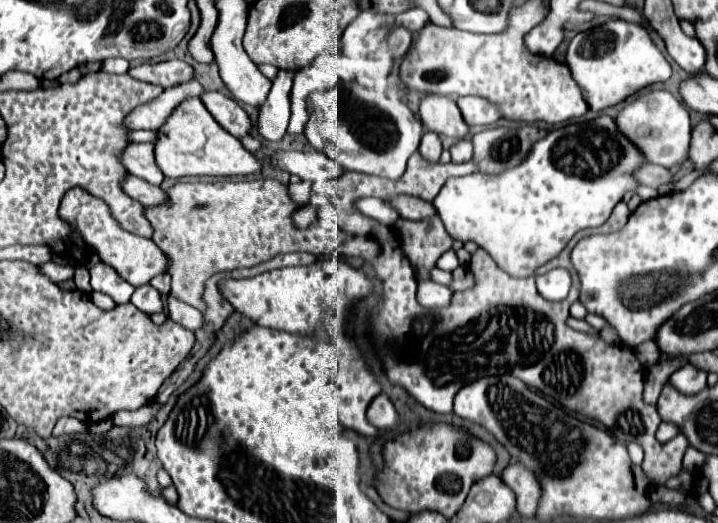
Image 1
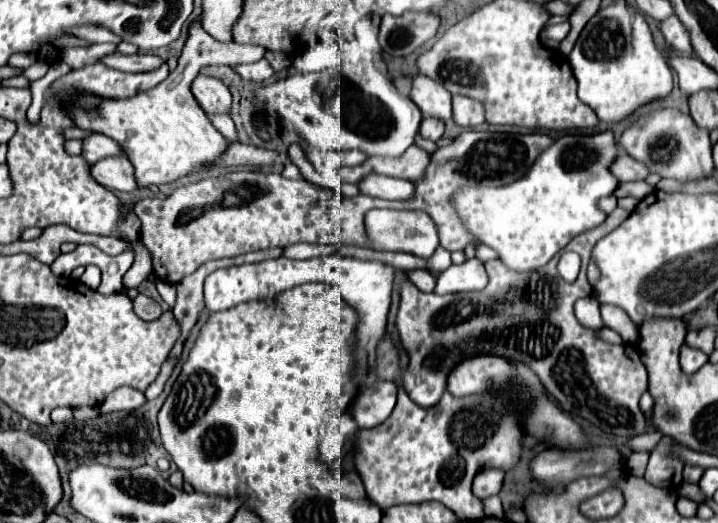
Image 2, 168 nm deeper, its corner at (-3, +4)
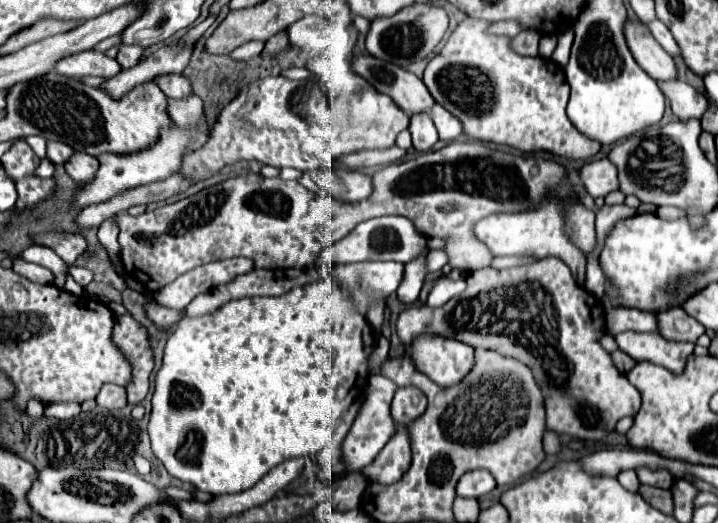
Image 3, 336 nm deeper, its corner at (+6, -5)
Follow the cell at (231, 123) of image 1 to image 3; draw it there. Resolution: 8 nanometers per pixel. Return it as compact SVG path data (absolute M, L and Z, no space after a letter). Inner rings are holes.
M166 74L166 76L156 76L154 82L158 88L168 96L168 98L184 98L192 92L190 80L184 74Z

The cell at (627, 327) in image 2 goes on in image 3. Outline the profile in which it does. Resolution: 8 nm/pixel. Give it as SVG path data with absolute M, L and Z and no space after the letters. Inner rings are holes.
M622 332L616 336L616 342L620 346L622 352L626 352L628 356L632 356L636 362L652 362L652 364L660 364L672 372L682 372L684 370L684 364L686 364L686 358L692 354L694 350L694 344L682 344L682 342L672 342L672 340L666 340L662 338L658 332Z

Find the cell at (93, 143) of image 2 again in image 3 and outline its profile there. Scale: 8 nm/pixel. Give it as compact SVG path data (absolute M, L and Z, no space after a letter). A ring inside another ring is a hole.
M48 142L46 144L46 158L52 160L54 164L64 164L72 154L74 154L74 150L68 144L62 144L62 142Z

